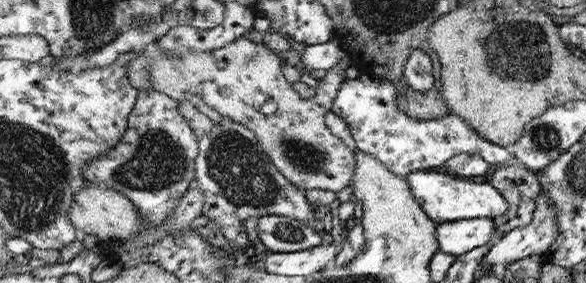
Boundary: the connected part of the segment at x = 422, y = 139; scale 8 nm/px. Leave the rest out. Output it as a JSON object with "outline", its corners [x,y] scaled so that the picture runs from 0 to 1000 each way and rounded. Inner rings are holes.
{"outline":[[[712,170],[703,177],[703,187],[696,198],[695,223],[691,226],[691,254],[688,254],[688,279],[683,283],[683,293],[645,272],[628,272],[626,265],[616,265],[606,279],[592,279],[582,297],[573,332],[567,392],[592,431],[613,530],[648,562],[650,572],[657,576],[657,587],[662,587],[676,618],[683,618],[684,625],[691,625],[710,601],[758,597],[761,572],[768,558],[778,555],[787,541],[817,548],[834,580],[852,580],[853,587],[860,580],[862,590],[882,580],[879,548],[867,523],[840,505],[834,491],[814,473],[814,463],[807,459],[805,445],[787,420],[783,406],[766,399],[758,413],[720,428],[698,413],[688,392],[681,392],[676,360],[677,339],[686,332],[681,322],[683,304],[696,304],[701,318],[718,325],[732,322],[739,307],[737,279],[734,276],[734,261],[737,258],[739,226],[735,205],[732,205],[732,194],[724,177]]]}

